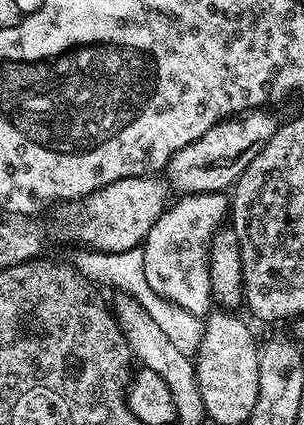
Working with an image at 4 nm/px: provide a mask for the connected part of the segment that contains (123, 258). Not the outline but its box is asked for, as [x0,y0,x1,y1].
[66,246,204,356]

